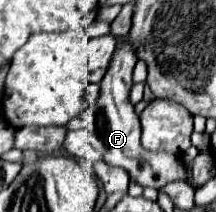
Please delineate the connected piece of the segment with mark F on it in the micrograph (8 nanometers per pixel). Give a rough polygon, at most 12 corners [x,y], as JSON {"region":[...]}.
{"region":[[115,51],[99,99],[85,111],[89,143],[131,181],[189,181],[173,153],[147,151],[129,101],[137,63]]}

